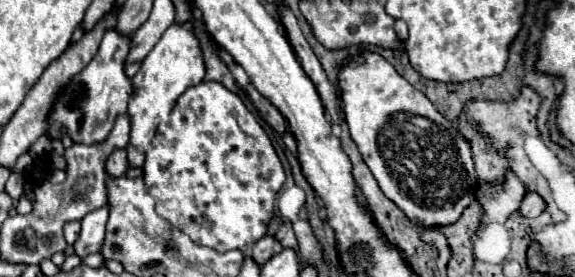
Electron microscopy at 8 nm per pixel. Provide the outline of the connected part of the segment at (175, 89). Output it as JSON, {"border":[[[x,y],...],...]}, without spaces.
{"border":[[[171,24],[161,40],[141,62],[139,72],[133,76],[133,94],[129,98],[127,116],[131,120],[131,138],[127,144],[127,162],[129,168],[143,168],[145,148],[151,144],[157,122],[167,118],[177,102],[177,98],[191,86],[203,82],[205,64],[197,36],[193,34],[191,24]]]}

